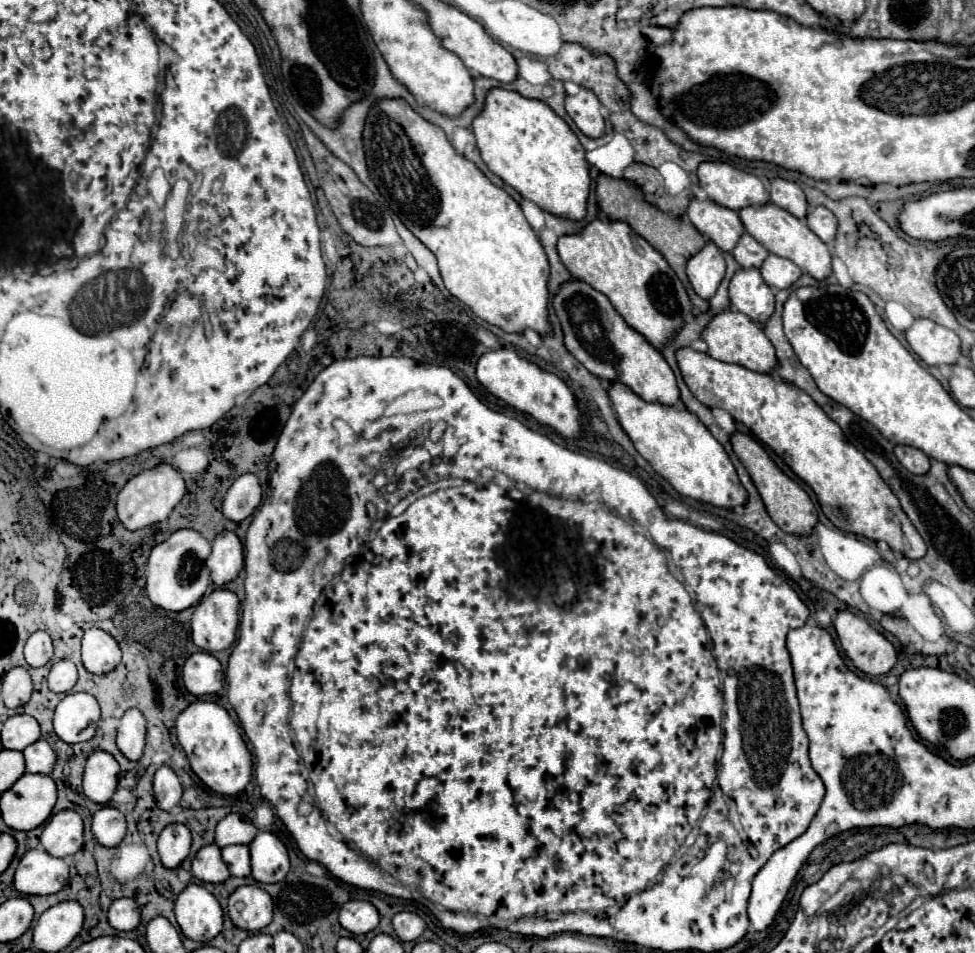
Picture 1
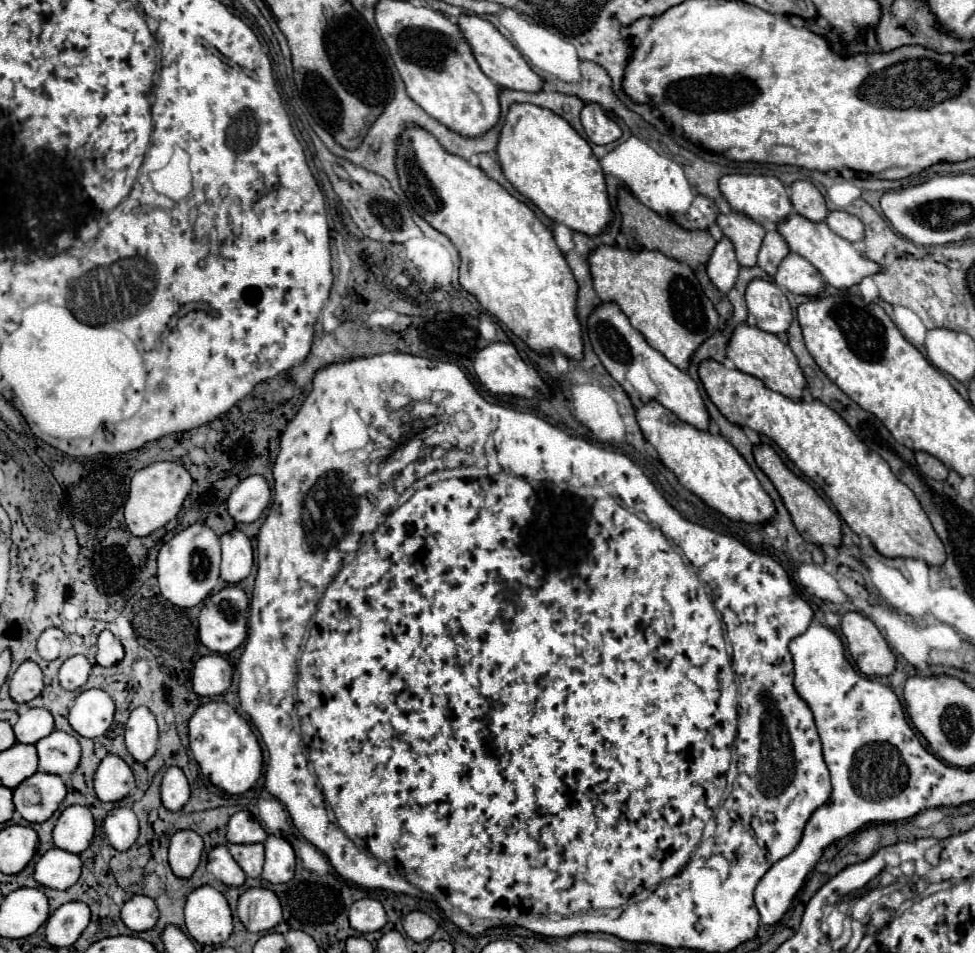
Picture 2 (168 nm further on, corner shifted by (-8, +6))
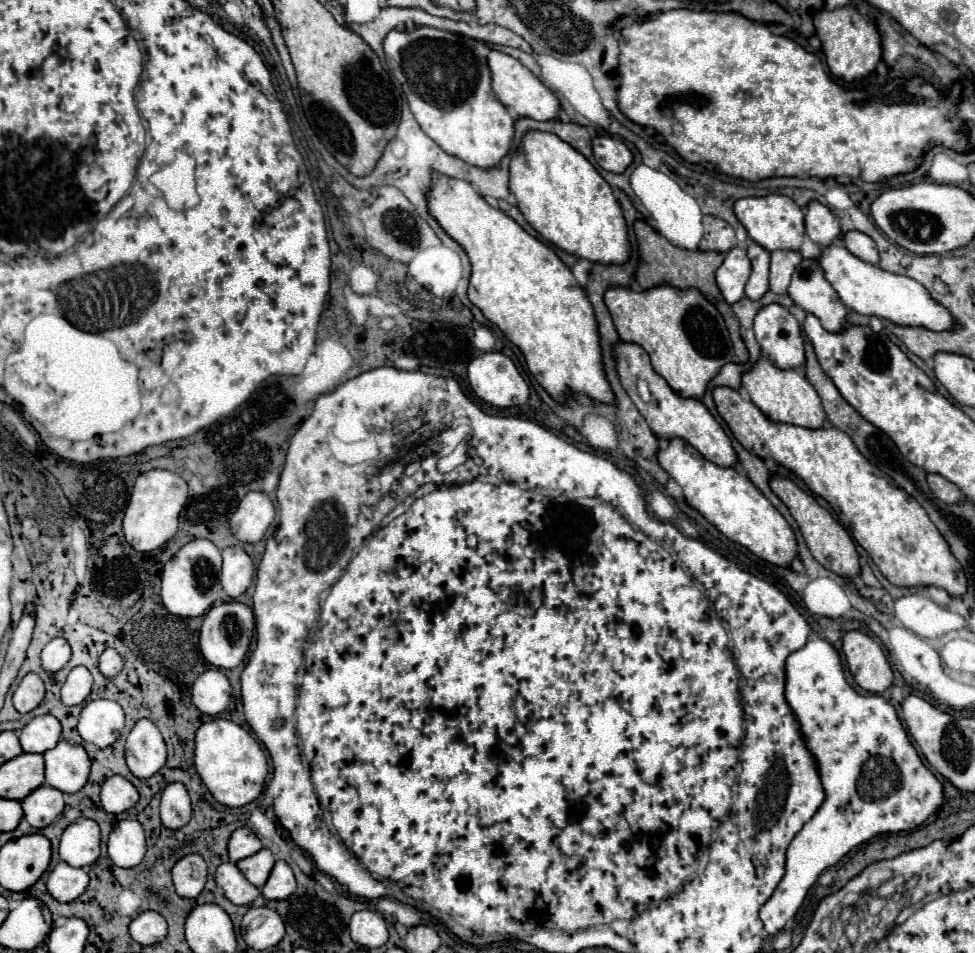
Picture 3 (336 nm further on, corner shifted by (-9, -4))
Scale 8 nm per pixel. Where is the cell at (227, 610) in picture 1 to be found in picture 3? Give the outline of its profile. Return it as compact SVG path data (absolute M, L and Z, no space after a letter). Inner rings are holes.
M238 601L214 605L206 613L202 629L200 629L200 651L202 651L204 659L208 663L212 663L214 667L220 667L220 669L238 667L248 653L252 633L254 633L254 615L248 605L238 603Z

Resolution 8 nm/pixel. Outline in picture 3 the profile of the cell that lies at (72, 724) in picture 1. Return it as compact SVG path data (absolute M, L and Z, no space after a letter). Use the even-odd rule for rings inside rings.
M88 701L78 719L78 733L86 743L100 749L112 745L124 729L124 711L116 701Z

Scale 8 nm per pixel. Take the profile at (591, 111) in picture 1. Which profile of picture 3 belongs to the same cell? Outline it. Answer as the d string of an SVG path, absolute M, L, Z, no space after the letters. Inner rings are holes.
M596 135L592 139L592 149L598 165L606 171L622 173L632 163L630 149L612 135Z

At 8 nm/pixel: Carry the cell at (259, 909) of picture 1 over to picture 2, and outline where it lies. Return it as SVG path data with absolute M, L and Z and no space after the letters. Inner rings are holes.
M249 889L239 897L237 915L247 931L263 933L281 921L281 903L269 889Z

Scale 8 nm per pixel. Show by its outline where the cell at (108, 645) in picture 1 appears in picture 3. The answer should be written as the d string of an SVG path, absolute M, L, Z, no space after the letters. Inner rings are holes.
M108 647L108 649L100 655L100 671L102 671L102 675L114 677L114 675L118 675L118 673L122 671L122 667L124 667L124 663L122 663L122 657L118 655L116 649Z

